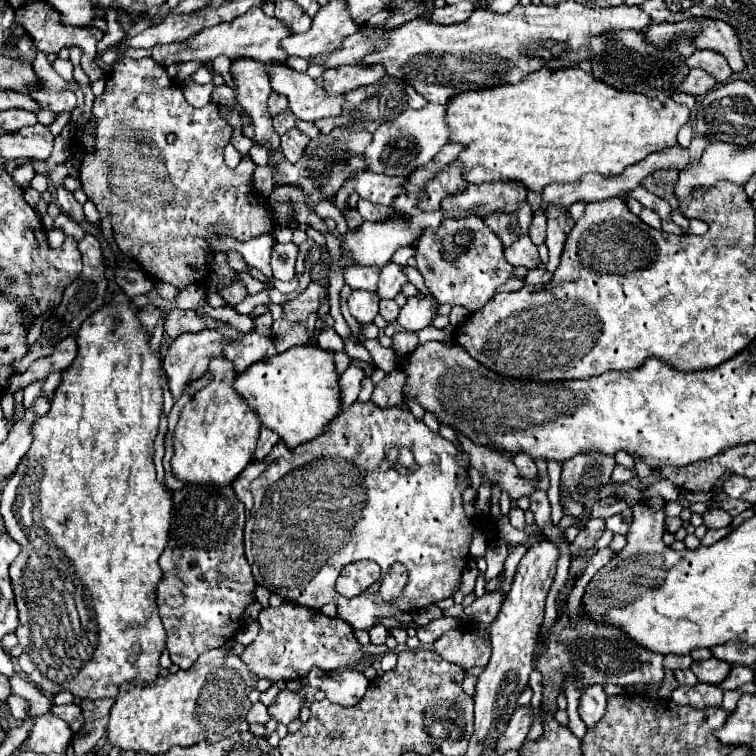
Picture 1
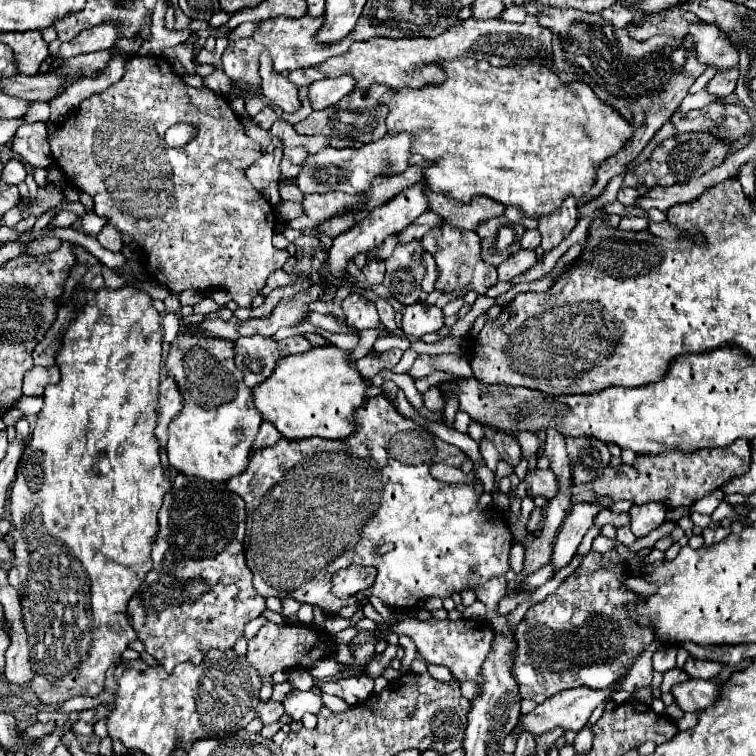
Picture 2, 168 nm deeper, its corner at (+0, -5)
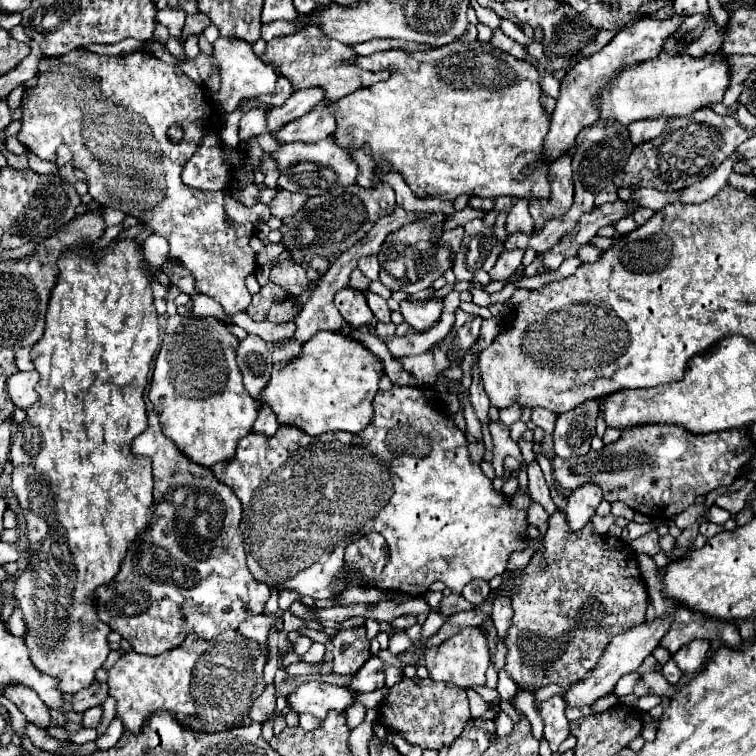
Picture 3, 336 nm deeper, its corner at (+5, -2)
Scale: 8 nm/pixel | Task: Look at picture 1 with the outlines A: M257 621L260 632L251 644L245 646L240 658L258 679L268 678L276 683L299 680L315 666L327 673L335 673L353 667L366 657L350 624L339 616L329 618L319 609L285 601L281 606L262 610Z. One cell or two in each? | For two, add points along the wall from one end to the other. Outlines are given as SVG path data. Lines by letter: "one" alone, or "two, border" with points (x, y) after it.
A: one

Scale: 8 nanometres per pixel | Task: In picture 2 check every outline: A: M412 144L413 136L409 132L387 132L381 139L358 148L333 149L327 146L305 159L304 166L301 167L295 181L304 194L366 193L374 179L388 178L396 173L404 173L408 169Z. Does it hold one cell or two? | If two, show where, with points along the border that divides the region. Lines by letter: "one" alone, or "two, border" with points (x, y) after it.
A: one

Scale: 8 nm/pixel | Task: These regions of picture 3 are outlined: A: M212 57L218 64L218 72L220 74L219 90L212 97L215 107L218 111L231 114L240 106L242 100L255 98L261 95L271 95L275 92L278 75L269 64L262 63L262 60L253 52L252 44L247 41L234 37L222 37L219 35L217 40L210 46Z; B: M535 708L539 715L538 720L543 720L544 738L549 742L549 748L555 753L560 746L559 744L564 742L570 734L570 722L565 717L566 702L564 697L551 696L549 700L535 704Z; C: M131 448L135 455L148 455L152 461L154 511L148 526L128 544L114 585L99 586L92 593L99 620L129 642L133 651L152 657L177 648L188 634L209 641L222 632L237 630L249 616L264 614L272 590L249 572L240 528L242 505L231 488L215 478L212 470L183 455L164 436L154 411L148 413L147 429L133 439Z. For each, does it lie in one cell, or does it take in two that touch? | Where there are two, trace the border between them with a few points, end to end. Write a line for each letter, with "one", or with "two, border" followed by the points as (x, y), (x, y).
A: one
B: one
C: one

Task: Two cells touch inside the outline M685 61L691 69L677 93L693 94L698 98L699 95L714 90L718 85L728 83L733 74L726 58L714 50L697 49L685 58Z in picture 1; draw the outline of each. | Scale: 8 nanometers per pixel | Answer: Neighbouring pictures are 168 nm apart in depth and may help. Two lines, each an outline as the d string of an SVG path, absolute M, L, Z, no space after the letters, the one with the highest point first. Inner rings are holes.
M697 49L685 58L685 61L691 69L702 69L711 74L719 85L728 83L728 79L733 74L726 58L714 50Z
M690 69L688 77L684 79L684 83L678 88L677 93L693 94L698 98L699 95L705 95L708 91L714 90L718 85L719 83L716 83L708 72L702 69Z

